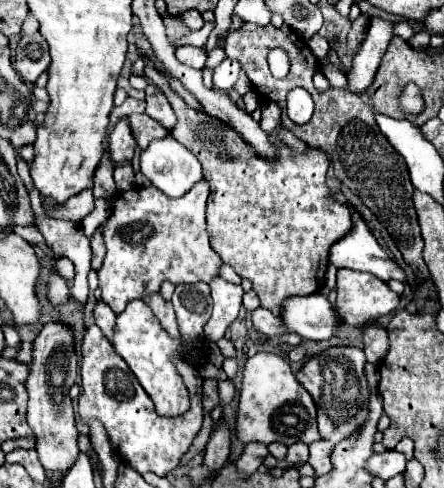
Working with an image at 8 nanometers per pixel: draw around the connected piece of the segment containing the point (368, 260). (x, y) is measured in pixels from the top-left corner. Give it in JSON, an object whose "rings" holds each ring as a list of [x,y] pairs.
{"rings":[[[353,207],[349,209],[353,215],[353,227],[345,237],[341,237],[331,247],[329,263],[335,265],[337,269],[345,267],[345,269],[371,273],[379,277],[381,281],[389,281],[389,279],[405,281],[405,271],[387,257],[387,253],[381,249],[377,239],[371,235],[361,215]]]}

